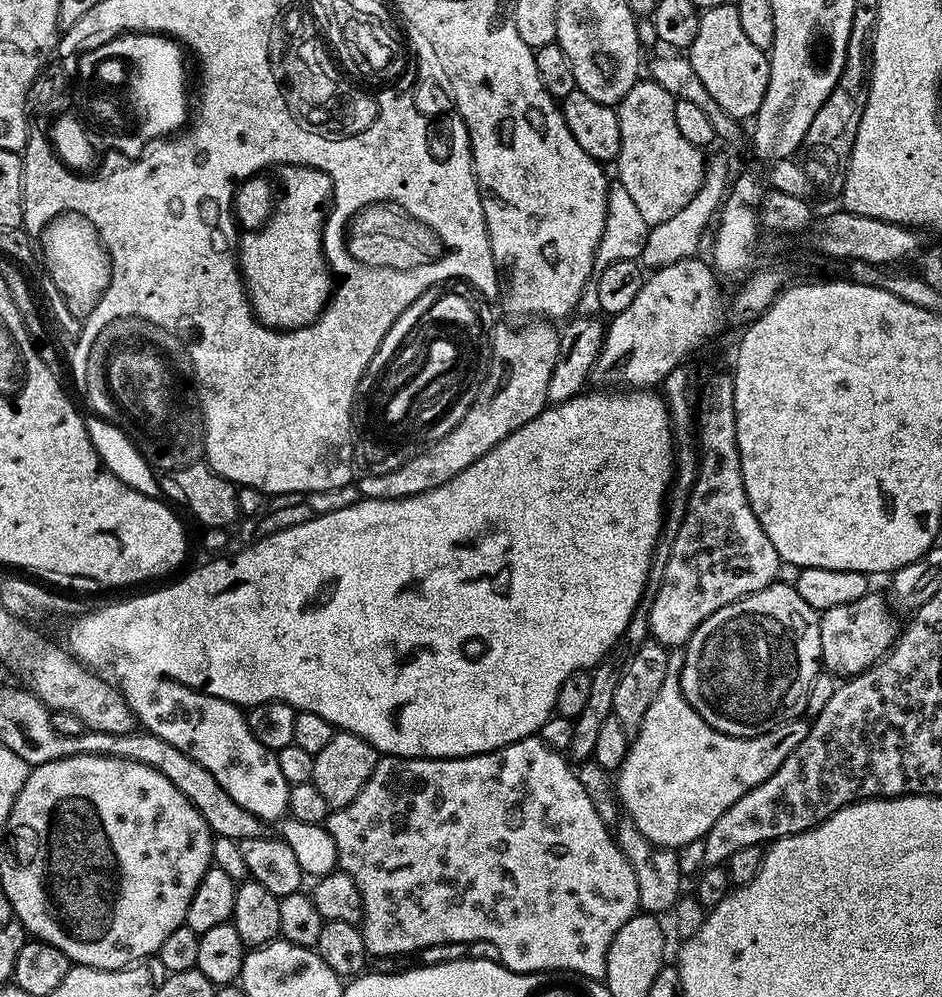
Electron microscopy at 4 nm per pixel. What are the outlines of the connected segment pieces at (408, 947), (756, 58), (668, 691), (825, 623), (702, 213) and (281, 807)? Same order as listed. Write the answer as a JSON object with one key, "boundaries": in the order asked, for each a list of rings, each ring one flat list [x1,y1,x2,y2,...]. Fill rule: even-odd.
{"boundaries":[[[539,735,527,736,525,740,507,744,505,748,499,748,493,752,483,752,480,756,460,756,456,760,429,760,427,758,381,755,379,762,374,766,374,774,370,774,366,786,362,786,362,790,356,795,354,802,350,802,344,808,329,811,326,827,330,838,334,838,334,846,338,850,339,871,350,874,350,878,354,878,354,886,358,886,358,894,362,894,362,906,364,907,362,931,364,941,366,942,366,950,369,957,372,958,379,958,381,956,408,956,413,954,412,952,422,951,423,948,436,948,439,944,493,944,496,947,497,954,495,953,495,955,498,957,499,963,512,972,547,974,547,972,552,972,557,968,560,972,577,972,578,975,584,976,583,978,588,980,603,981,606,974,607,950,609,950,611,942,614,941,614,936,640,908,638,878,634,878,632,864,620,849,620,845,617,843,616,837,610,831,610,828,604,825,602,820,598,818,598,813,594,810,593,803,587,798,586,791,583,790,573,765,559,751,552,749,546,742,540,739]],[[726,2,722,6,701,11,698,38,694,38,686,55,698,78,702,78,702,86,710,90,714,102,718,102,726,114,741,122,747,121,747,116,748,119,755,117,756,111,762,106,762,98,766,98,770,78,769,53,750,42,750,37,742,30,735,3]],[[672,650,668,653,669,674,666,682,662,682,662,690,658,690,658,698,646,710,646,718,640,727,640,733,629,743,628,753,618,769,618,779,615,781,615,792,619,799,619,807,623,815,631,820,635,828,642,829,644,836,657,848,680,850,683,844,692,844,695,840,703,841,714,826,742,798,742,794,749,792,754,786,766,782,790,754,806,738,810,727,809,721,797,718,767,732,765,736,751,736,738,738,737,736,723,736,708,725,686,702,682,694,680,677,678,674,684,665,684,652],[644,820,652,820,644,825]],[[875,594,858,598,846,606,834,606,819,613,820,618,820,654,822,664,827,671,840,678,851,678,868,671,874,664,880,663,892,650,894,634,888,621,890,604]],[[718,152,707,157,704,168,703,184,698,193,673,217,662,223,653,225,648,232,646,246,643,247,641,265,648,270,663,268,676,261,693,259,697,252,702,236,712,218,717,215,727,190,730,186,730,158,724,152]],[[136,675,140,676,132,676,122,684,122,695,144,732,165,740,204,766,238,806,260,820,279,821,287,813,290,785,282,778,275,751,262,746,262,742,250,734,248,718,241,705,214,698,164,676]]]}

